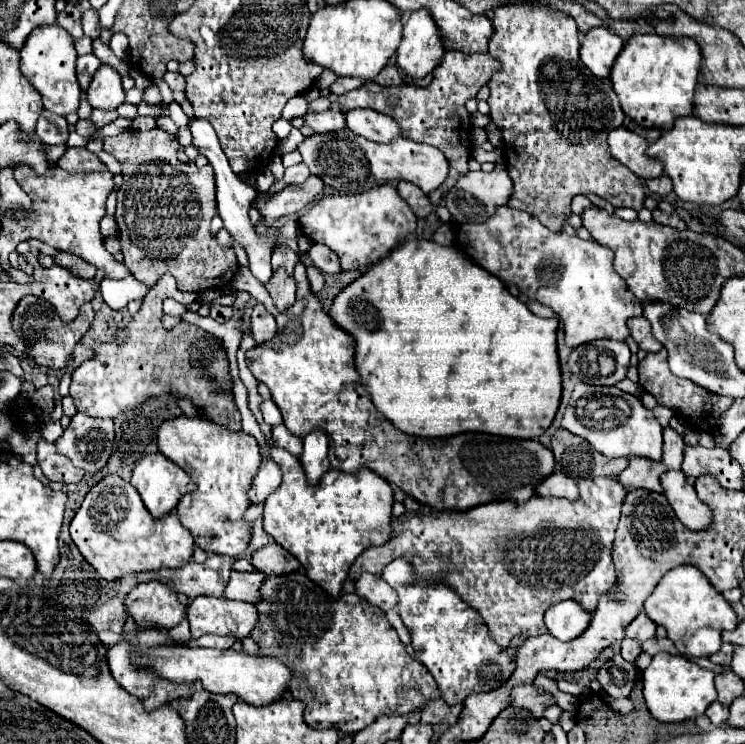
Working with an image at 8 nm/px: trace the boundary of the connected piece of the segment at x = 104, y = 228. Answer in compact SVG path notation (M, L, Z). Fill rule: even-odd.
M105 215L100 222L100 232L103 239L106 239L118 231L118 227L114 217Z

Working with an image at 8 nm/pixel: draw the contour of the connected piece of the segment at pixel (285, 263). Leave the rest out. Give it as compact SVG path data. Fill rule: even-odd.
M279 244L275 250L273 250L273 256L271 256L271 266L273 266L273 272L277 272L279 268L285 268L285 272L291 276L293 274L293 266L297 264L299 256L287 248L285 244Z

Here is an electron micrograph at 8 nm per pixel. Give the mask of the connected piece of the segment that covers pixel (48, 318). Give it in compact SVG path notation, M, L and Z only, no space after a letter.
M23 296L17 304L17 308L13 310L11 314L11 324L13 324L13 330L17 332L19 338L23 338L23 342L27 344L25 348L25 354L35 358L37 364L41 366L49 366L49 368L63 368L67 366L71 354L73 354L73 348L75 344L81 340L81 336L89 330L91 322L93 322L93 316L95 316L95 310L93 306L87 302L81 306L79 314L75 320L71 322L63 322L57 312L51 308L51 304L43 298L37 298L37 296Z

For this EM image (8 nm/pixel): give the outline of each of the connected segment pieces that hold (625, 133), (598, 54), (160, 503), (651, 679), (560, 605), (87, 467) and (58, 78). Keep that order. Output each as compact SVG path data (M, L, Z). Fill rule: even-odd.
M625 126L609 134L609 150L617 162L627 166L635 176L643 180L657 178L663 174L663 166L661 162L649 158L645 154L645 148L647 148L647 140L641 138L639 134L633 134Z
M599 26L585 34L581 44L581 60L597 78L609 78L621 50L623 40L617 34L611 34L605 26Z
M161 452L147 454L147 456L143 456L143 458L135 464L135 468L133 468L133 472L131 472L131 484L133 484L133 488L139 492L143 504L147 506L147 510L149 510L155 518L161 518L161 516L169 514L169 512L177 506L179 498L181 498L185 492L195 490L195 482L189 478L189 474L187 474L181 466L177 466L175 462L171 462L169 458L165 458Z
M659 652L653 656L651 664L643 670L643 696L653 718L661 722L681 722L701 716L711 702L717 700L717 690L713 684L715 674L707 668L697 666L685 656L675 656Z
M575 600L557 602L545 612L545 626L549 634L553 634L557 640L567 642L577 638L587 626L589 626L591 614L585 612Z
M75 412L69 428L57 440L57 452L71 458L71 462L85 472L99 472L107 466L113 452L115 422L111 418L93 418Z
M57 24L49 28L39 28L37 32L29 34L29 40L25 42L25 48L19 54L21 54L21 72L31 82L31 86L41 94L43 108L59 116L77 112L81 102L81 86L75 76L77 52L73 48L71 34Z

